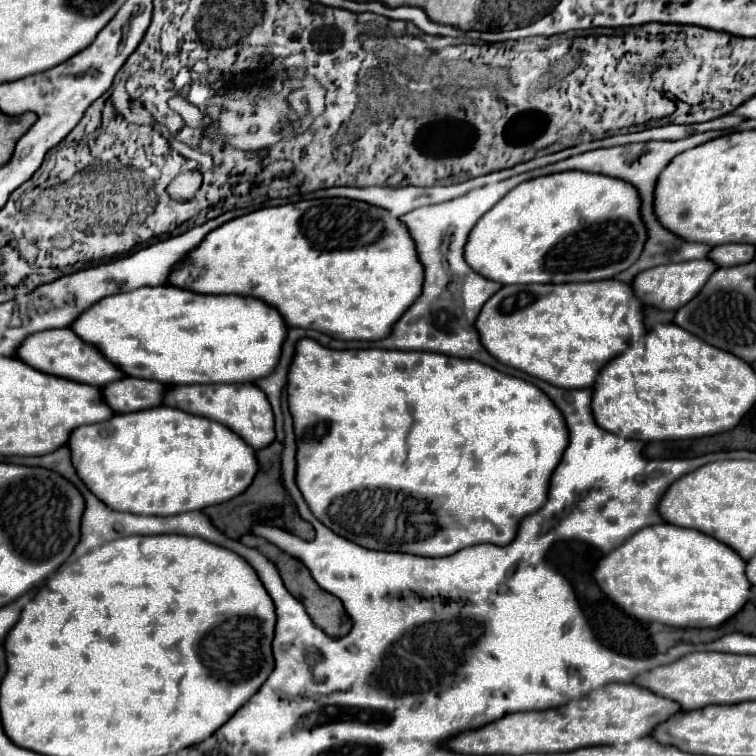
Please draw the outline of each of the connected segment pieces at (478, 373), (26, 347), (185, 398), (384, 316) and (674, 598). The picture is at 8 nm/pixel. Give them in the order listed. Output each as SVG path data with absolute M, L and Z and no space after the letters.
M301 339L289 369L289 409L297 435L297 483L313 515L337 535L377 551L401 551L423 557L453 555L463 547L477 543L507 545L515 539L517 525L525 515L535 513L547 501L549 479L569 445L567 423L551 399L533 383L505 375L485 363L459 359L441 353L421 351L385 351L385 349L349 349L335 351L315 339Z
M49 329L49 331L41 331L37 335L29 335L29 339L25 339L25 343L21 343L21 351L19 359L29 363L31 367L57 375L57 377L65 377L65 379L73 379L79 383L87 383L87 385L97 385L97 387L105 387L107 383L119 381L123 377L127 377L115 363L107 361L105 355L91 343L85 343L79 335L73 333L73 329Z
M177 385L167 387L165 405L177 407L181 411L215 419L235 431L253 449L263 449L275 441L275 417L265 393L251 385L217 385L217 387L197 387L197 385Z
M329 197L329 199L311 199L311 201L299 201L299 203L289 203L289 205L281 205L281 207L265 207L265 209L257 209L253 213L241 215L225 225L221 225L219 229L211 231L201 245L189 253L189 257L185 257L173 271L173 277L169 279L171 285L177 285L181 289L189 289L195 293L239 293L239 295L249 295L249 297L257 297L263 299L265 303L281 309L283 319L287 321L289 327L303 327L303 329L315 329L321 333L327 333L335 339L359 339L359 341L377 341L377 339L385 339L391 335L393 325L397 323L397 319L403 317L403 313L409 309L409 305L413 305L417 301L417 297L421 297L423 291L423 263L419 261L419 253L415 247L415 241L409 233L409 229L405 227L405 223L391 215L389 211L363 203L363 201L353 201L353 199L343 199L343 197Z
M659 523L637 531L637 535L605 555L595 567L595 581L609 599L613 599L619 607L625 607L625 611L641 615L641 619L653 619L671 627L703 629L719 627L747 605L751 583L745 575L745 565L747 563L737 555L737 551L697 529Z

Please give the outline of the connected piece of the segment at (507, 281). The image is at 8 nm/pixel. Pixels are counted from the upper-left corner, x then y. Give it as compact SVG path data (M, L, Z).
M561 171L537 177L511 189L501 203L477 221L465 245L465 261L485 279L503 285L613 279L639 259L649 237L639 207L639 191L623 179L587 171Z

